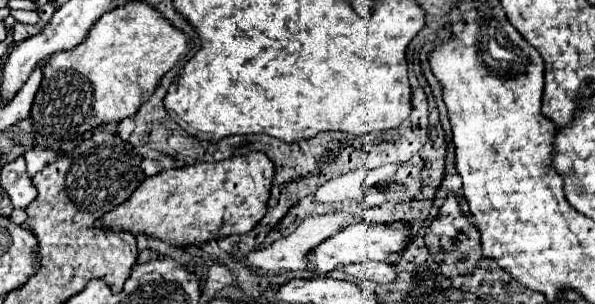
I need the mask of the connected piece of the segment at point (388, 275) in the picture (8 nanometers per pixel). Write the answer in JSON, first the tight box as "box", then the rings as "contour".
{"box":[343,261,397,283],"contour":[[[379,261],[379,263],[355,263],[343,267],[343,271],[361,281],[377,281],[377,283],[391,283],[397,279],[395,265]]]}

